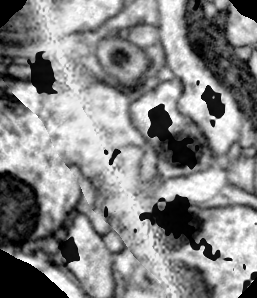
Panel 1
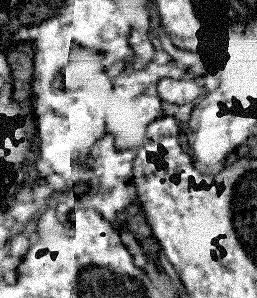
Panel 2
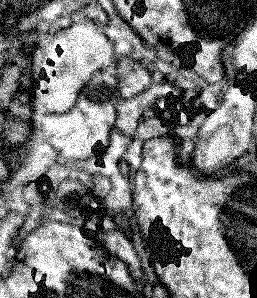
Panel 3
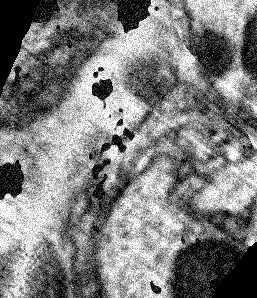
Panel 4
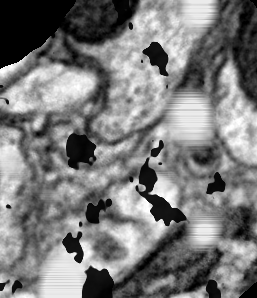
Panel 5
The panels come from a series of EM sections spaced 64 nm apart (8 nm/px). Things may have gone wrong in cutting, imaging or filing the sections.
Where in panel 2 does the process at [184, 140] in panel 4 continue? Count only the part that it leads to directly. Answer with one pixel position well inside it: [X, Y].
[181, 92]

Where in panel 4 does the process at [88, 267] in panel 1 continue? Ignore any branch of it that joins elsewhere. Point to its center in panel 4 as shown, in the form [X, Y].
[234, 189]

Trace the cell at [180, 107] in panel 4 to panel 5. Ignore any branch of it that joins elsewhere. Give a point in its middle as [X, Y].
[66, 194]

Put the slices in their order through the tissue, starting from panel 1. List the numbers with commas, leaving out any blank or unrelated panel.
1, 4, 3, 5, 2

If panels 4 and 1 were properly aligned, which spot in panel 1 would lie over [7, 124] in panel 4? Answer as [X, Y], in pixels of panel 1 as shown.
[186, 13]

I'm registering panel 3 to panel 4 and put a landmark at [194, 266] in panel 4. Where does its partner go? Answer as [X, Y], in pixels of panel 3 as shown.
[234, 220]

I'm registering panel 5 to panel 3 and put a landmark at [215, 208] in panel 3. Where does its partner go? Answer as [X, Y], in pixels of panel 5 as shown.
[116, 45]

